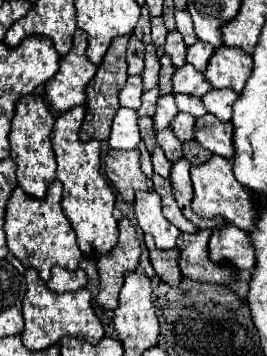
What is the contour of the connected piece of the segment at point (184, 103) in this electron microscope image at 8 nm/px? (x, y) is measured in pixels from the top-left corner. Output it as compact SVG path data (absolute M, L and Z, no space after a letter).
M176 93L174 97L176 97L176 105L178 105L180 111L192 113L194 117L202 117L202 115L208 113L208 111L204 109L202 99L198 99L198 97L192 97L192 95L178 95L178 93Z

